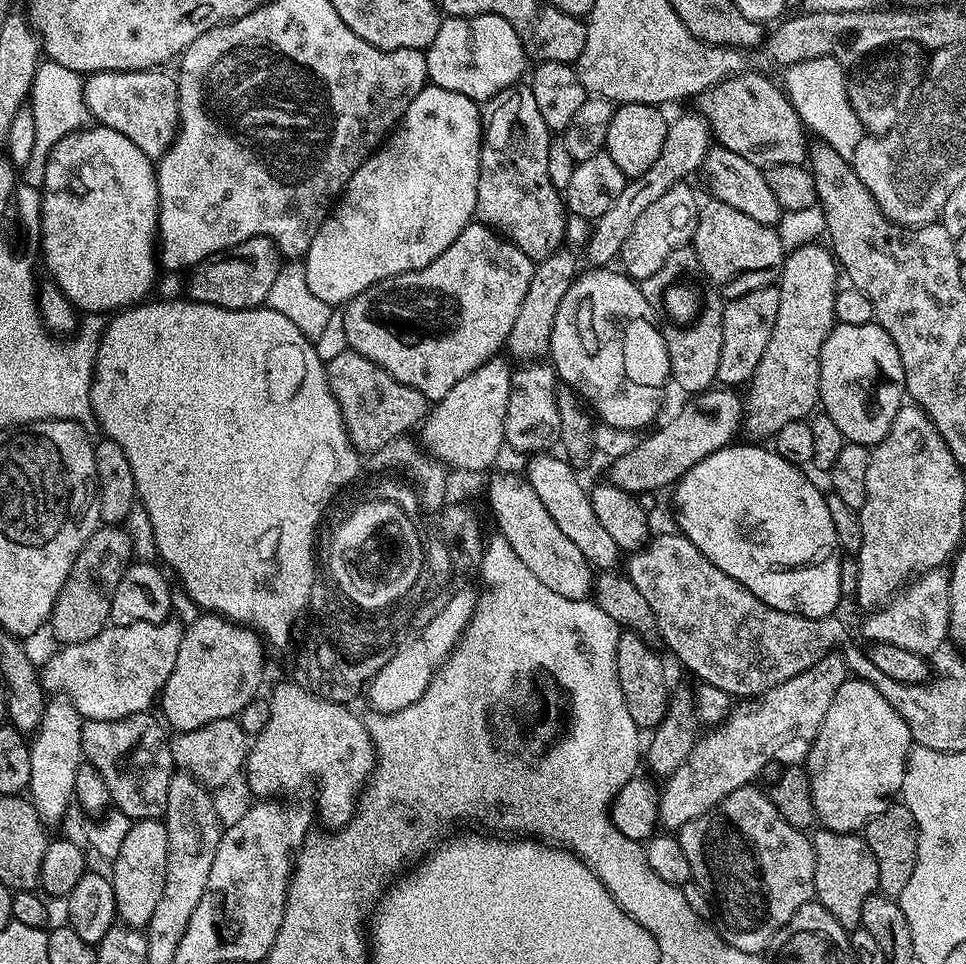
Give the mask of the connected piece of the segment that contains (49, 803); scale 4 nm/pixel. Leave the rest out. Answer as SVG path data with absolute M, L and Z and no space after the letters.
M52 698L44 705L42 722L30 740L30 782L27 791L32 805L44 820L45 825L53 826L74 804L74 780L82 763L82 730L84 720L67 698Z

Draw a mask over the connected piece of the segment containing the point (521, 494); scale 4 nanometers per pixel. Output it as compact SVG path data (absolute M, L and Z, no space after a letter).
M498 473L488 484L486 501L499 535L504 536L506 542L510 542L514 554L518 554L518 558L522 558L522 562L534 570L534 578L550 586L550 590L562 594L562 598L586 600L593 595L594 569L588 563L586 554L582 554L582 550L578 550L578 546L574 546L574 542L562 534L558 522L550 518L550 510L542 506L542 498L534 494L523 475Z

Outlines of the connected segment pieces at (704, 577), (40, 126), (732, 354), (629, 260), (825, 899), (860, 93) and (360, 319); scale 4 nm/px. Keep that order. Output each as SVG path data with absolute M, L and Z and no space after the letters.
M683 534L676 536L653 535L643 548L637 548L627 557L626 575L638 586L642 598L650 602L650 610L654 610L656 632L664 639L669 650L689 668L699 683L709 684L718 690L728 693L729 697L744 696L755 698L763 695L756 684L780 684L780 672L764 672L764 680L756 680L756 672L760 668L752 668L752 664L760 664L760 656L768 656L764 648L772 644L772 640L784 640L784 632L800 632L800 636L808 636L808 640L816 640L816 648L824 655L824 648L835 649L844 636L844 624L836 620L835 615L825 616L823 620L806 618L798 614L790 614L782 610L774 610L774 606L766 606L762 598L754 598L746 586L742 586L730 574L718 570L714 562L710 562L691 544Z
M45 59L36 68L32 79L30 107L34 114L34 154L30 154L22 172L22 184L28 188L43 189L44 168L48 165L48 154L52 147L70 132L79 132L93 123L84 97L84 80L81 73L66 70L58 62Z
M779 287L759 288L753 292L747 292L741 296L729 299L724 305L724 317L722 318L722 358L718 366L717 381L724 386L747 385L752 379L754 370L762 358L762 350L766 350L766 342L770 342L770 334L774 330L774 318L778 318L778 294Z
M681 182L674 185L662 198L657 198L652 205L634 222L634 230L630 230L630 238L622 242L622 250L618 264L627 275L637 282L643 282L658 270L662 270L662 262L674 254L674 250L693 243L696 235L696 220L700 217L701 205L696 204L696 192L691 183Z
M813 831L810 836L814 850L815 899L844 929L858 928L862 918L862 902L866 902L866 898L873 896L880 887L878 862L863 835L819 831Z
M906 44L891 54L881 55L877 64L872 64L869 68L861 67L856 70L861 72L856 72L853 76L851 73L847 81L849 102L865 133L888 132L900 121L926 71L925 57L920 56L923 56L921 49L914 44Z
M473 222L461 230L458 238L454 238L454 242L450 242L450 246L446 246L446 250L442 250L442 254L438 254L438 258L434 258L434 262L430 262L418 270L410 270L406 274L379 280L377 284L370 286L365 292L348 301L342 312L343 339L351 351L370 358L370 362L374 362L390 374L394 374L394 378L398 378L398 382L406 382L406 386L414 386L430 402L439 402L442 398L446 398L446 394L450 394L450 390L454 390L454 386L458 386L458 382L462 382L462 378L466 378L466 374L474 374L474 370L478 370L478 366L491 360L507 345L510 330L514 330L514 318L518 318L518 310L522 310L522 298L526 298L526 289L530 287L533 267L534 261L526 254L522 254L522 250L518 250L518 246L514 246L499 232L493 232L485 224Z

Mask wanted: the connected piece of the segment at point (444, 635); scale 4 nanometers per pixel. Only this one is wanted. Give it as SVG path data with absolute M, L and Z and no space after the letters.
M475 591L460 592L460 596L452 600L448 610L439 614L422 632L422 638L415 640L415 644L412 644L412 648L408 648L408 652L404 652L404 656L400 656L400 660L392 660L392 664L388 664L388 668L384 668L384 672L380 672L378 677L374 678L374 686L366 691L366 698L373 704L371 707L375 711L397 712L418 702L418 698L426 694L434 674L447 662L448 657L463 638L464 631L468 629L477 599Z

